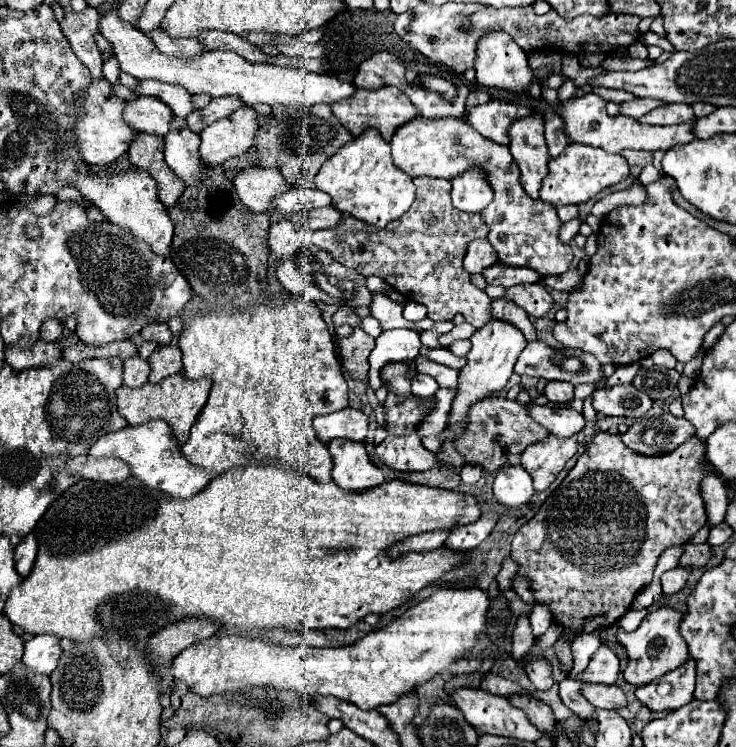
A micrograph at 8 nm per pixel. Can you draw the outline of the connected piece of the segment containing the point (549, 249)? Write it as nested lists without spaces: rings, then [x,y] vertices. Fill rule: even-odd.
[[[414,117],[394,131],[390,145],[394,165],[404,169],[410,177],[430,175],[452,179],[468,165],[484,167],[490,185],[494,187],[494,201],[480,215],[490,229],[488,241],[496,249],[500,261],[514,267],[530,267],[540,275],[562,275],[570,269],[572,249],[558,237],[562,221],[558,219],[556,209],[540,199],[532,199],[524,191],[520,183],[520,167],[514,165],[514,157],[506,145],[482,137],[464,119],[456,117]]]

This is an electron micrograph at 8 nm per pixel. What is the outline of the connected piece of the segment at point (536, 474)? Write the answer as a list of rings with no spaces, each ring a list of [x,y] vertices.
[[[548,435],[540,443],[534,443],[534,447],[528,447],[522,453],[522,467],[532,475],[534,489],[544,491],[568,463],[568,459],[576,455],[576,451],[578,441],[574,435],[566,439]]]

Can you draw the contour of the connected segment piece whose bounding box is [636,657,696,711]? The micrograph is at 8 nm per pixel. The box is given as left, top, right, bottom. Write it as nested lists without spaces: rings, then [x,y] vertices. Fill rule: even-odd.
[[[686,659],[678,669],[658,677],[652,683],[638,685],[636,697],[654,711],[678,709],[694,699],[694,681],[696,681],[696,661]]]

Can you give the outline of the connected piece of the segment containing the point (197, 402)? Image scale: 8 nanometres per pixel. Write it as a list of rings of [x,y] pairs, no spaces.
[[[176,373],[172,377],[166,377],[164,381],[152,385],[146,383],[138,389],[128,389],[128,387],[118,387],[116,397],[118,397],[118,413],[130,423],[130,425],[142,425],[150,419],[164,419],[166,423],[170,423],[170,427],[174,429],[174,435],[178,439],[180,445],[186,443],[190,427],[194,425],[198,413],[202,411],[202,407],[208,401],[212,389],[212,381],[210,379],[196,379],[190,381],[188,377],[184,377],[182,373]]]

